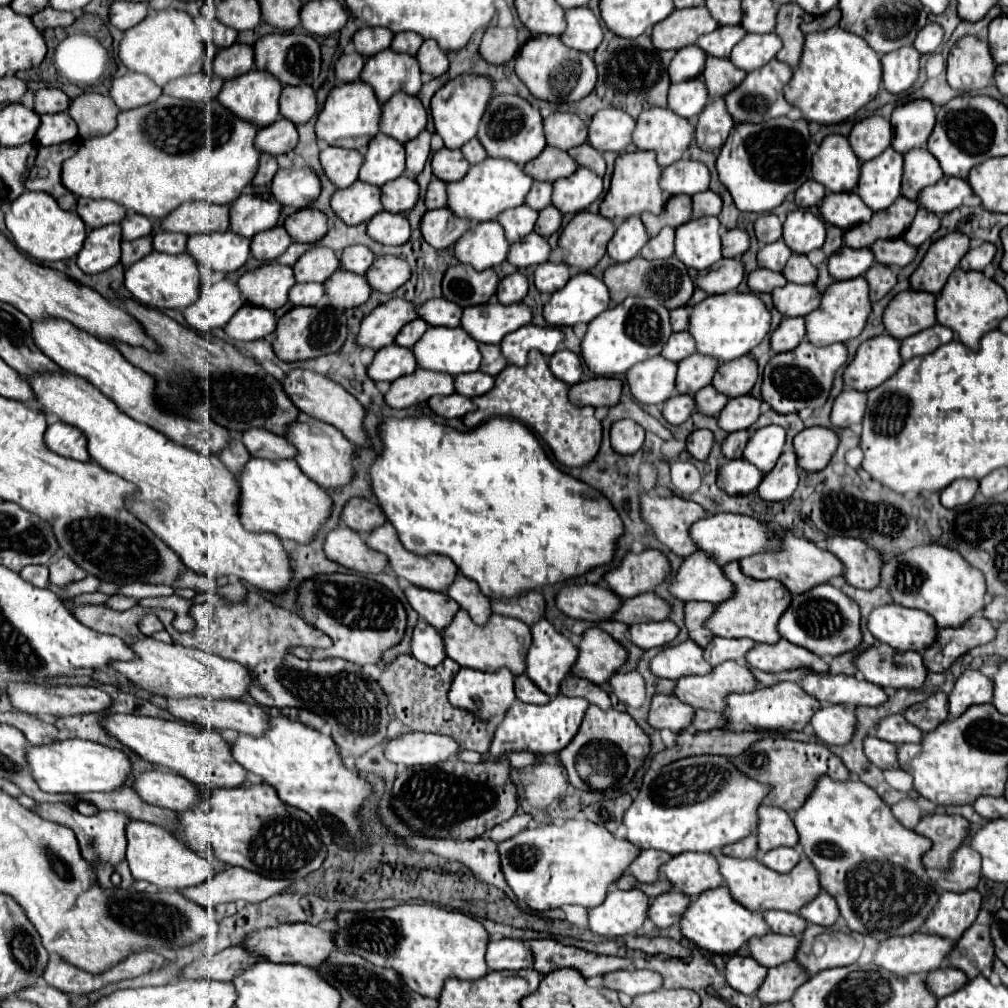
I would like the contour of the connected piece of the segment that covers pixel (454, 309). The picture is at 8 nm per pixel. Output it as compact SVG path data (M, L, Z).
M445 298L429 300L417 310L419 318L423 318L427 324L431 324L431 326L449 326L449 328L457 328L461 324L461 312L463 310L457 304L451 304Z

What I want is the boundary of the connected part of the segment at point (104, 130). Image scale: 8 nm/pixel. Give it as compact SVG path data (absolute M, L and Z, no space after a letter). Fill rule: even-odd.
M97 92L81 94L69 106L69 114L77 122L81 138L111 134L117 128L119 112L121 110L115 106L111 96L103 96Z

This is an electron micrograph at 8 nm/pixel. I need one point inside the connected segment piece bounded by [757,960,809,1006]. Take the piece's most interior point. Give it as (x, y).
(780, 984)

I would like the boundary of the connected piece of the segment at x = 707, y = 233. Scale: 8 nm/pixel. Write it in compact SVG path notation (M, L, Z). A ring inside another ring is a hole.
M703 216L699 220L689 220L675 230L675 256L689 268L707 270L721 254L719 218Z

